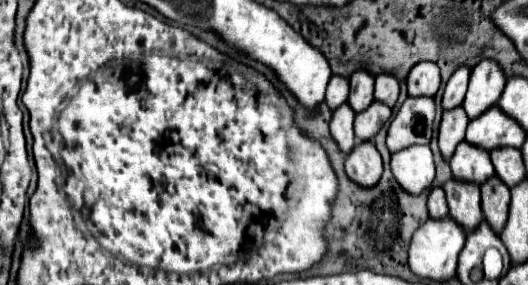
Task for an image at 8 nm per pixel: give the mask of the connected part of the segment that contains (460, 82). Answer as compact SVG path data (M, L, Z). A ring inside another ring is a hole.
M458 68L452 78L446 84L444 90L444 98L442 98L442 108L456 108L462 104L464 94L466 94L466 86L468 86L468 76L470 76L470 68Z

